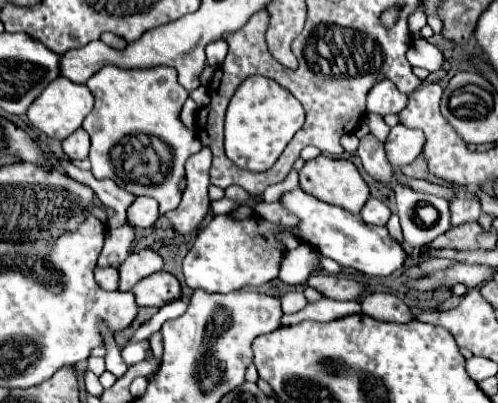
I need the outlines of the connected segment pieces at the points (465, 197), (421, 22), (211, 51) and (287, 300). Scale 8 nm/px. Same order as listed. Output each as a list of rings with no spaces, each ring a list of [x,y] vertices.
[[[458,187],[458,189],[460,189],[458,197],[450,203],[452,227],[478,221],[478,217],[480,217],[480,203],[478,203],[478,199],[474,197],[474,193],[468,191],[466,187]]]
[[[420,3],[418,11],[408,17],[408,25],[410,25],[410,33],[414,35],[414,39],[420,39],[420,29],[426,25],[426,15],[422,9],[422,3]]]
[[[216,41],[216,43],[210,43],[206,47],[206,57],[208,57],[208,65],[218,69],[220,63],[224,63],[226,59],[226,53],[228,53],[228,43],[224,41]]]
[[[290,291],[282,295],[282,311],[284,313],[296,313],[308,305],[308,299],[304,297],[302,291]]]

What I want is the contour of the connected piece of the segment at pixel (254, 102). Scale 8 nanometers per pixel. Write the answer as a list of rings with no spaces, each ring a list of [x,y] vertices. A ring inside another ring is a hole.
[[[252,75],[234,93],[226,111],[226,157],[240,169],[262,173],[268,171],[282,155],[288,141],[304,125],[304,107],[294,95],[274,79]]]

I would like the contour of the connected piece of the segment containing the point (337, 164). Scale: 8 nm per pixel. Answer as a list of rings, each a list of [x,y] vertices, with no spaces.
[[[318,155],[312,161],[306,161],[306,165],[300,169],[300,187],[326,203],[334,203],[334,205],[344,207],[350,213],[360,213],[360,209],[364,207],[364,203],[370,197],[368,185],[352,161],[332,159],[332,157],[324,157],[324,155]]]

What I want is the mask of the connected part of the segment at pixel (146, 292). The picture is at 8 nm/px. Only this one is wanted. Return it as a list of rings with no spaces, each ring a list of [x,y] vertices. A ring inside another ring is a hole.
[[[160,271],[136,283],[132,293],[140,307],[162,307],[170,301],[178,301],[182,297],[182,287],[174,275]]]

